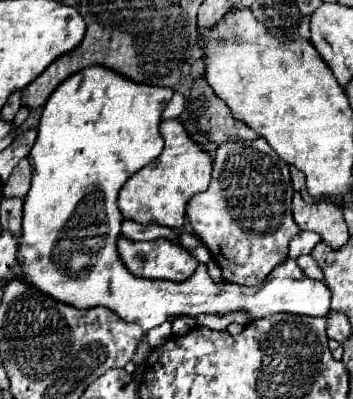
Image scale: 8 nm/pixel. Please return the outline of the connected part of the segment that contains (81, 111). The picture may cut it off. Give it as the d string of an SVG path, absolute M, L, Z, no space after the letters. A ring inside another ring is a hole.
M92 64L90 68L84 68L82 72L76 72L74 76L66 78L48 98L48 102L44 104L42 108L42 116L40 116L40 122L38 122L38 138L36 138L36 144L32 146L30 150L30 160L32 160L32 186L24 198L24 222L22 222L22 238L20 238L20 248L18 248L18 262L20 266L16 268L18 276L24 276L34 288L42 290L44 294L52 296L54 300L60 300L64 304L70 304L70 306L76 306L76 308L94 308L94 306L106 306L106 308L112 308L122 320L130 322L130 324L138 324L142 326L144 334L148 334L152 328L160 326L162 322L174 318L174 316L180 316L180 314L190 314L190 316L196 316L196 314L202 314L202 312L208 312L208 314L228 314L228 312L234 312L234 310L246 310L252 320L258 320L258 318L264 318L268 314L276 314L276 312L290 312L290 314L304 314L304 316L328 316L330 312L330 290L326 288L324 282L320 280L312 280L308 278L292 258L284 260L282 264L278 264L278 268L274 268L274 272L266 278L266 286L264 284L258 284L258 286L238 286L238 284L214 284L212 278L208 276L208 268L206 264L198 264L196 272L184 280L184 282L168 282L168 280L148 280L148 278L136 278L132 276L124 264L120 262L118 258L118 252L116 252L116 240L118 240L118 234L120 234L120 224L122 224L122 212L118 208L118 192L122 188L122 184L134 174L138 172L140 168L144 168L146 164L150 164L154 158L158 158L158 154L162 152L162 146L164 146L164 138L160 136L160 120L162 120L162 112L166 108L166 104L170 102L174 90L172 88L154 88L154 86L144 86L144 84L134 84L132 80L126 80L126 76L118 76L118 72L110 72L110 68L102 68L100 64ZM64 240L72 240L72 252L82 252L82 256L64 256Z

